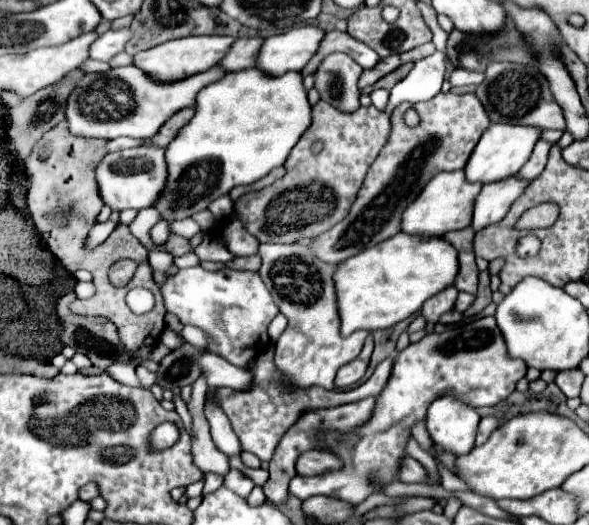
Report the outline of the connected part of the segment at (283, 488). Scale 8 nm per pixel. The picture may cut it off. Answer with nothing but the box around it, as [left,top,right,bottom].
[262,397,376,505]

